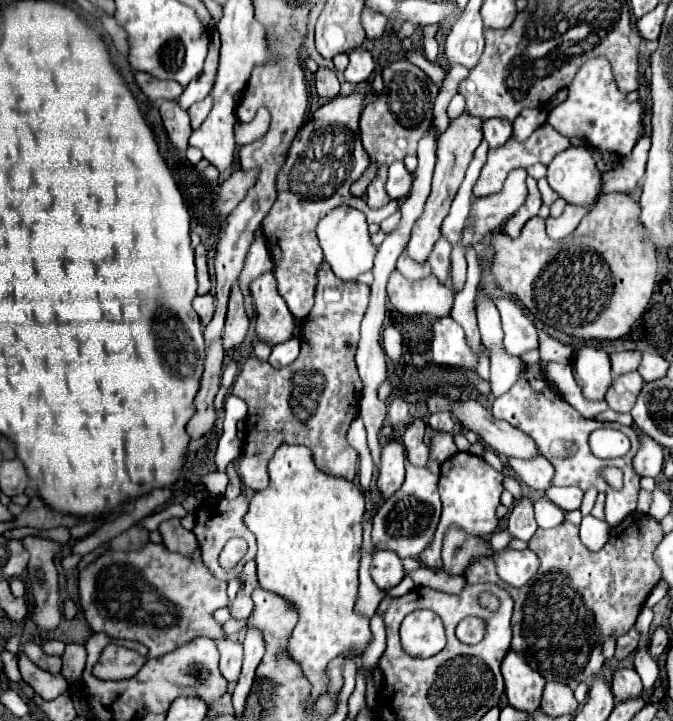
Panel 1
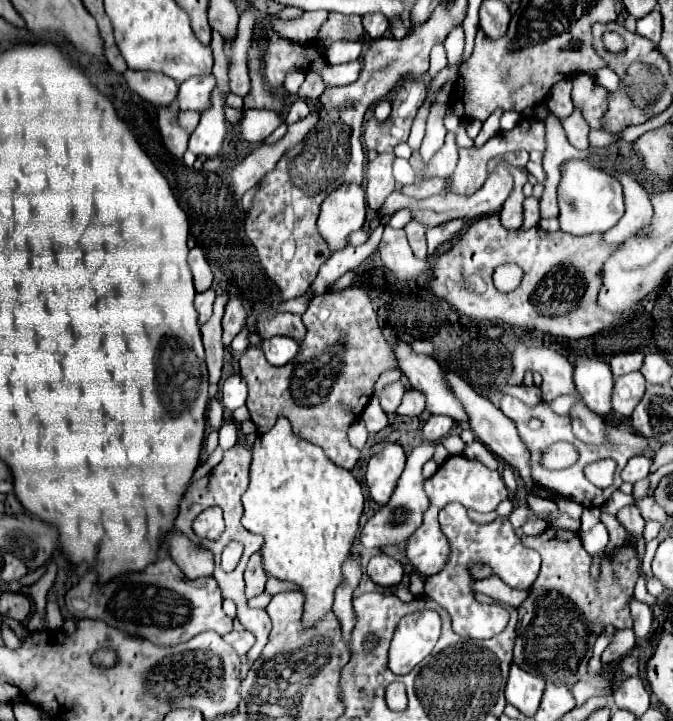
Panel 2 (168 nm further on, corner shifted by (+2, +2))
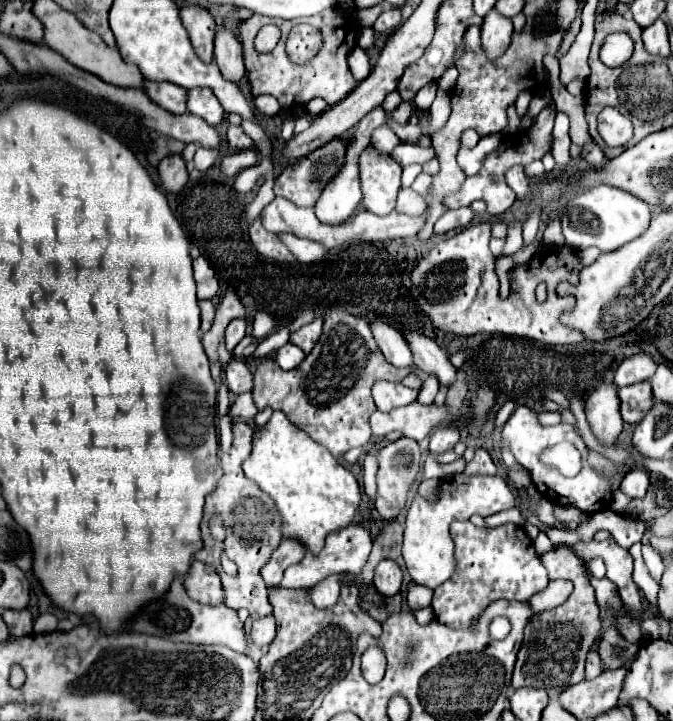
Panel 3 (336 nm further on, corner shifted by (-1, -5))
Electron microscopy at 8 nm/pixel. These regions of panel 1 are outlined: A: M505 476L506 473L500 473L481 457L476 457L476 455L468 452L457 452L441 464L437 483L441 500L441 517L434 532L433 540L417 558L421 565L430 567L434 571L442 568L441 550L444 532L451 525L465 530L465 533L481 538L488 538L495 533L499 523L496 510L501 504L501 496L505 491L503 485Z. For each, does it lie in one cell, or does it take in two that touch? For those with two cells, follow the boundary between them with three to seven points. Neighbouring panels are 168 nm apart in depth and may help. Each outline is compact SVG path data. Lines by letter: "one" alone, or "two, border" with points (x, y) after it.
A: one

